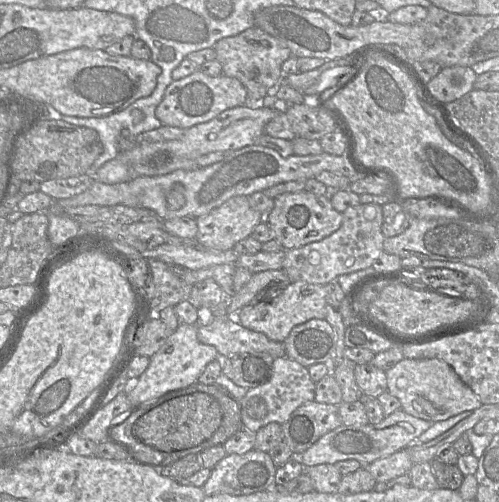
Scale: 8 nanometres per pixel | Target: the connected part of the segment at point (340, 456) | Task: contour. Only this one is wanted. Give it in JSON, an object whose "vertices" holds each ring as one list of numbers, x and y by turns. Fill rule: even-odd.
{"vertices":[[402,408,375,425,344,425,326,433,310,448,298,457,304,466,320,464,336,464,339,461,355,459,363,466,367,466,375,460,388,457,395,452,413,445,422,433,428,430,434,422,416,418,406,413]]}

